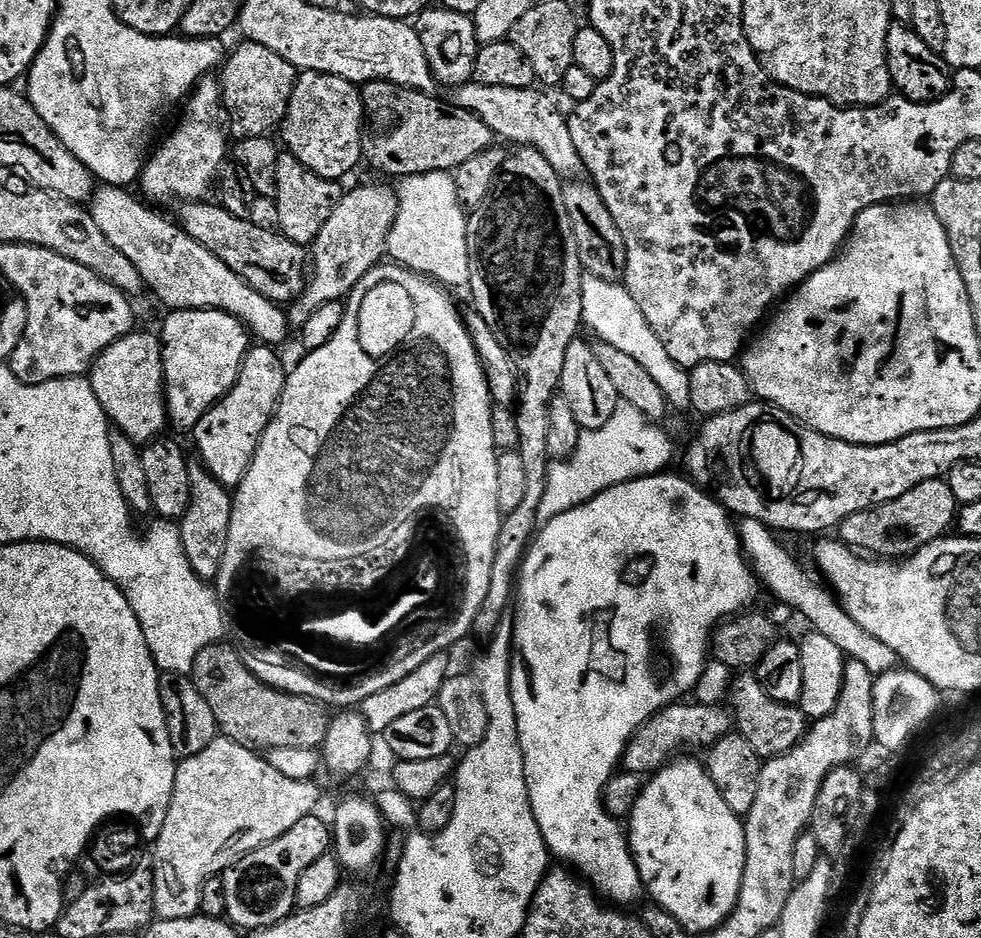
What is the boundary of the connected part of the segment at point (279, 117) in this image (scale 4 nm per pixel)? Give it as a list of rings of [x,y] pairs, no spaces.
[[[240,42],[236,49],[231,49],[230,55],[222,65],[222,73],[219,77],[220,92],[224,95],[224,110],[230,121],[230,132],[233,137],[245,140],[246,138],[258,138],[275,133],[284,123],[284,115],[288,109],[288,103],[292,97],[292,91],[296,85],[298,70],[286,58],[278,58],[274,50],[266,50],[266,46],[251,42]]]

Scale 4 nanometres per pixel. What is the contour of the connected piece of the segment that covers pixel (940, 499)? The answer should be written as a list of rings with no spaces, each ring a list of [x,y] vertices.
[[[941,478],[922,482],[914,486],[914,490],[906,490],[902,498],[850,514],[850,518],[840,523],[838,536],[848,547],[872,558],[907,558],[930,542],[941,539],[953,527],[957,515],[954,494],[947,479]]]

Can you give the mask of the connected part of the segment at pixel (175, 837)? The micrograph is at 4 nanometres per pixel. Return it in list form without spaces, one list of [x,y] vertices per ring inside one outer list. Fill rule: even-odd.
[[[217,738],[214,742],[210,742],[210,746],[206,746],[206,750],[202,750],[202,754],[183,757],[176,765],[174,794],[170,802],[170,810],[166,810],[166,822],[162,822],[162,830],[154,841],[153,848],[156,849],[153,850],[152,857],[150,857],[152,873],[154,874],[155,915],[162,920],[181,920],[182,918],[197,915],[200,911],[202,886],[206,886],[208,880],[217,879],[221,874],[227,872],[233,864],[237,864],[243,856],[258,850],[263,844],[274,842],[274,838],[282,838],[282,834],[286,834],[286,830],[291,830],[297,822],[302,822],[302,818],[313,815],[319,809],[316,808],[319,804],[320,788],[316,785],[316,782],[312,780],[295,780],[294,778],[286,778],[286,774],[278,774],[278,770],[274,770],[274,766],[270,766],[270,762],[261,753],[254,752],[246,746],[238,746],[238,742],[233,740]]]

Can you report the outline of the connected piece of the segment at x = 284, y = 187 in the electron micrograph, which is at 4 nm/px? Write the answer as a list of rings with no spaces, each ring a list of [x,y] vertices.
[[[281,151],[278,158],[278,170],[276,171],[276,195],[274,197],[278,206],[279,231],[285,238],[294,241],[295,244],[311,246],[318,238],[322,226],[326,226],[326,218],[330,218],[334,206],[345,194],[345,189],[340,187],[341,185],[337,181],[327,180],[310,170],[306,170],[306,166],[302,166],[302,162],[298,162],[298,158],[294,158],[291,152]]]

